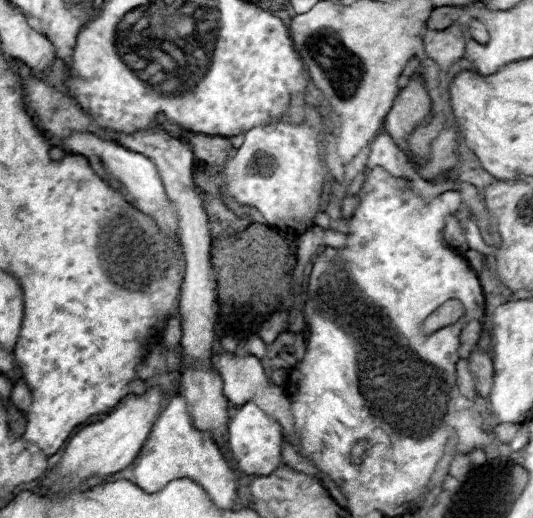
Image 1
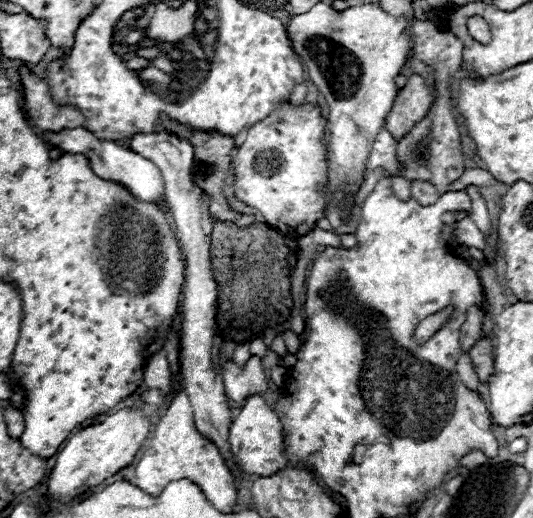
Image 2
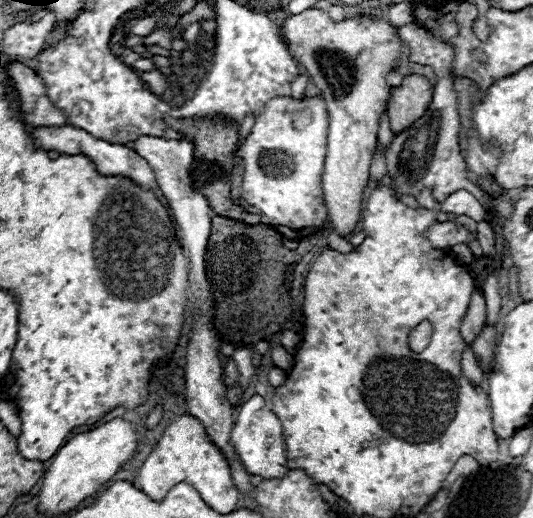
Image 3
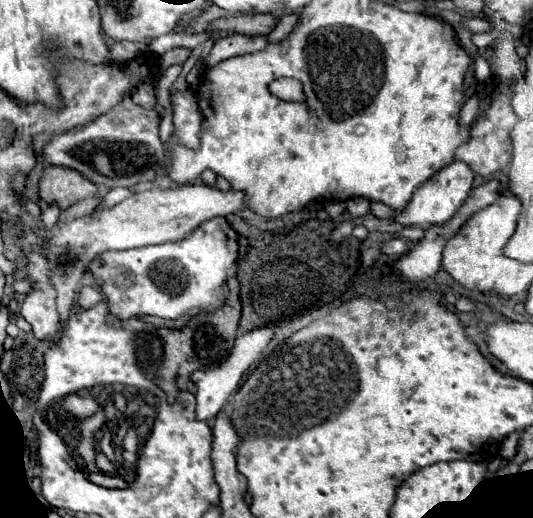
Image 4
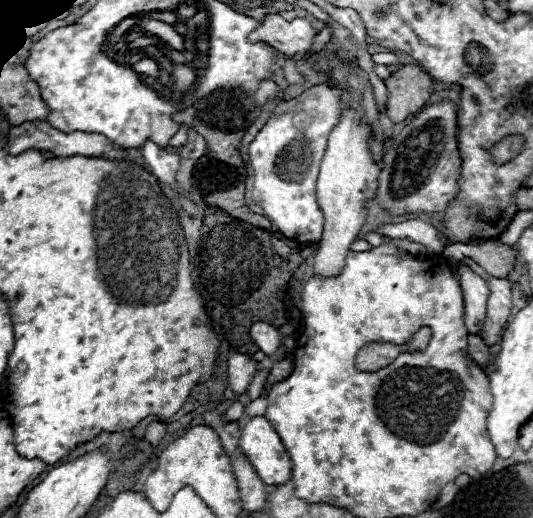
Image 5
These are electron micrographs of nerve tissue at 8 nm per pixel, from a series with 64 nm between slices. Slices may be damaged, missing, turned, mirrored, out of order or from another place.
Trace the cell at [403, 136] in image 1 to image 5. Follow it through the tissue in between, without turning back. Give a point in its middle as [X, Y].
[409, 89]

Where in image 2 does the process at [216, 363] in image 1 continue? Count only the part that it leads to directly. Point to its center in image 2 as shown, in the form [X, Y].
[240, 383]

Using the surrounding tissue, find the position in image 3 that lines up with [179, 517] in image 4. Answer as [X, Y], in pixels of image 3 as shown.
[59, 83]

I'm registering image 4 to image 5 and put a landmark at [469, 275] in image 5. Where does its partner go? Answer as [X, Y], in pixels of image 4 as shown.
[207, 65]

